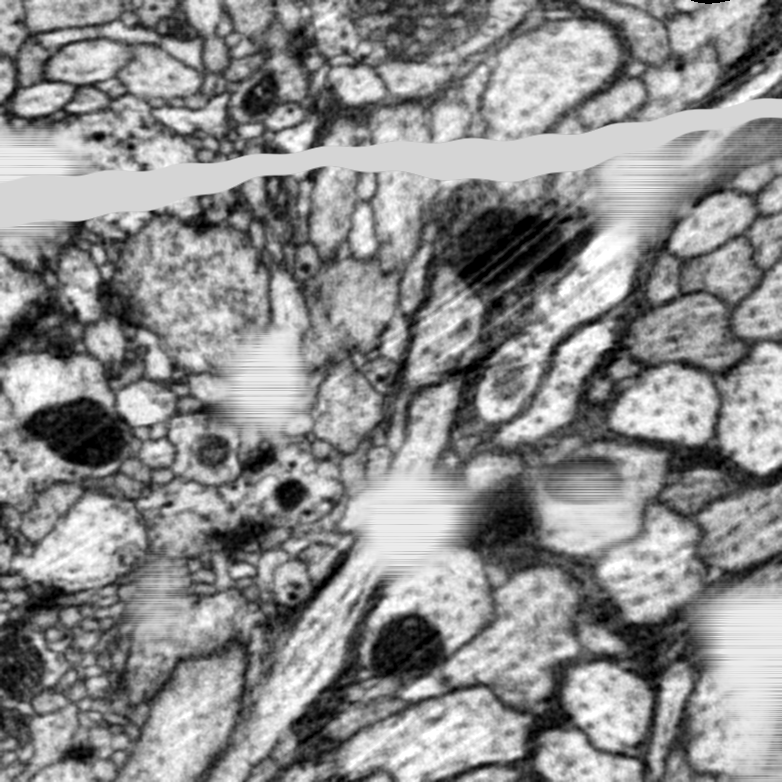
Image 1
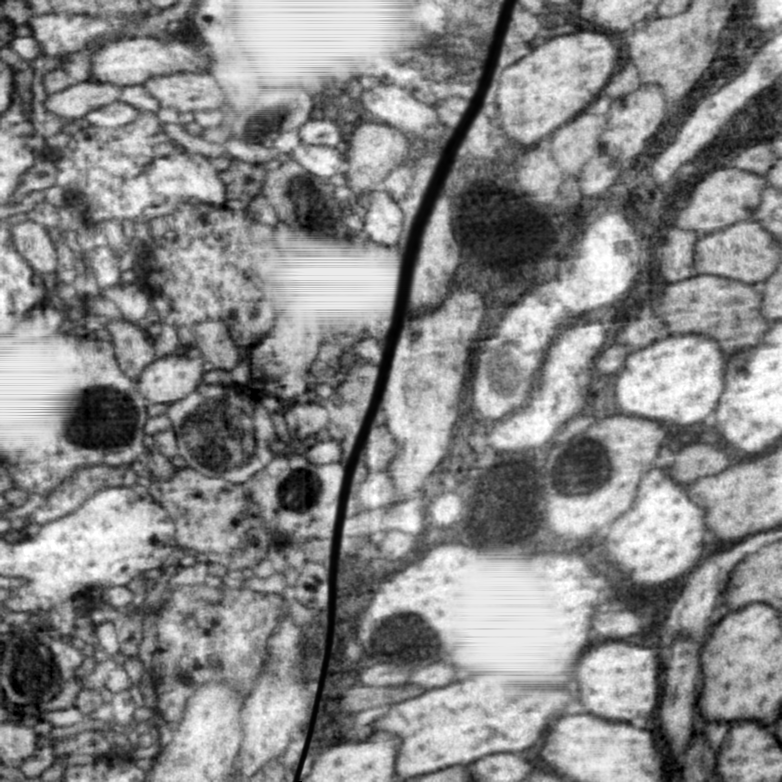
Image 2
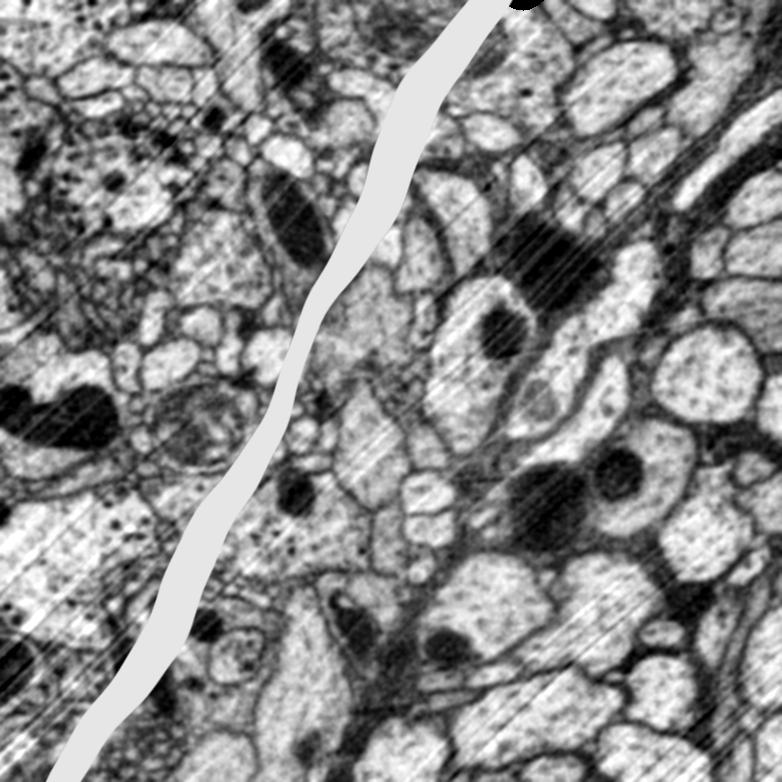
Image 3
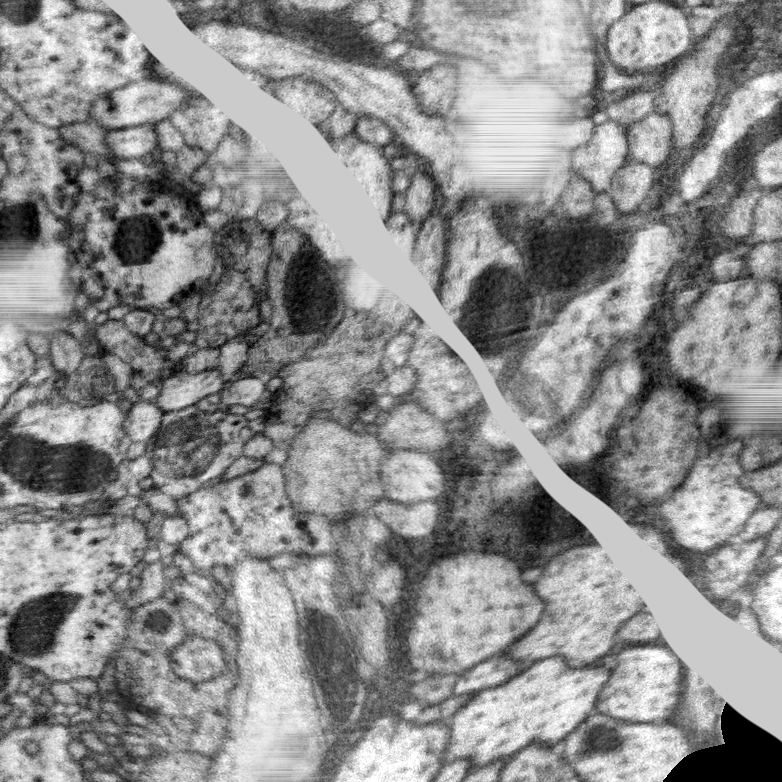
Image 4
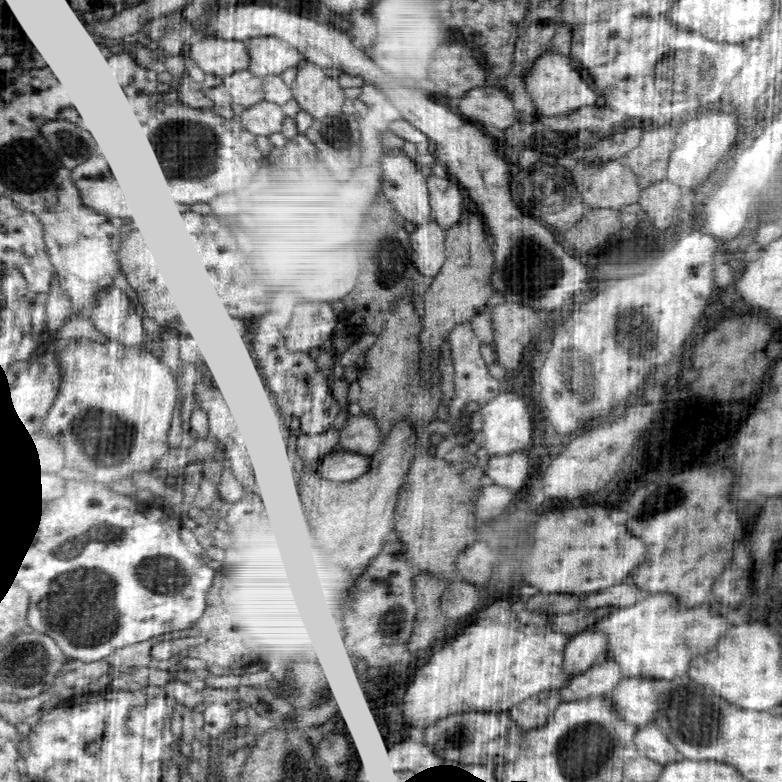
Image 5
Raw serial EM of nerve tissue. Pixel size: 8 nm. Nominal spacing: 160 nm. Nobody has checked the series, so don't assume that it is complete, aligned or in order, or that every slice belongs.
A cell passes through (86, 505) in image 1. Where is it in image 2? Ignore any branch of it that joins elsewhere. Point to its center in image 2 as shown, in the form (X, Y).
(122, 532)

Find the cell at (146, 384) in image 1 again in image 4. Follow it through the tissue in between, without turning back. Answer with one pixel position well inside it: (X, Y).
(181, 391)

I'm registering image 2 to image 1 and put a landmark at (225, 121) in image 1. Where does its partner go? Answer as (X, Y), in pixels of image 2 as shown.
(241, 131)

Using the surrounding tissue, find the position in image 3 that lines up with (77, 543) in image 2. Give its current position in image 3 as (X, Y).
(50, 531)

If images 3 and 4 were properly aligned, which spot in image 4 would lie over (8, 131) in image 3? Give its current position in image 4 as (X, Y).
(27, 179)

